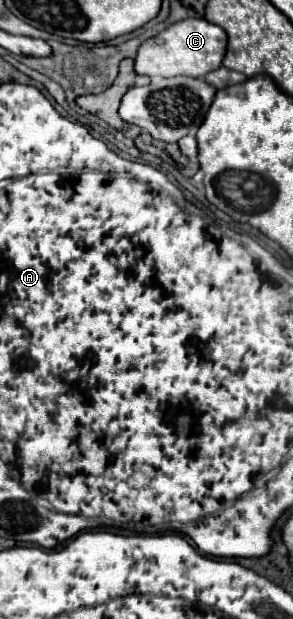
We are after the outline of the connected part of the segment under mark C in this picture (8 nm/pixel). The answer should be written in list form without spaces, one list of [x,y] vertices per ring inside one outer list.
[[[188,18],[176,22],[162,30],[158,36],[146,40],[136,56],[136,72],[144,76],[190,76],[190,78],[204,78],[208,72],[214,72],[222,66],[226,52],[226,32],[206,22],[204,18]]]

